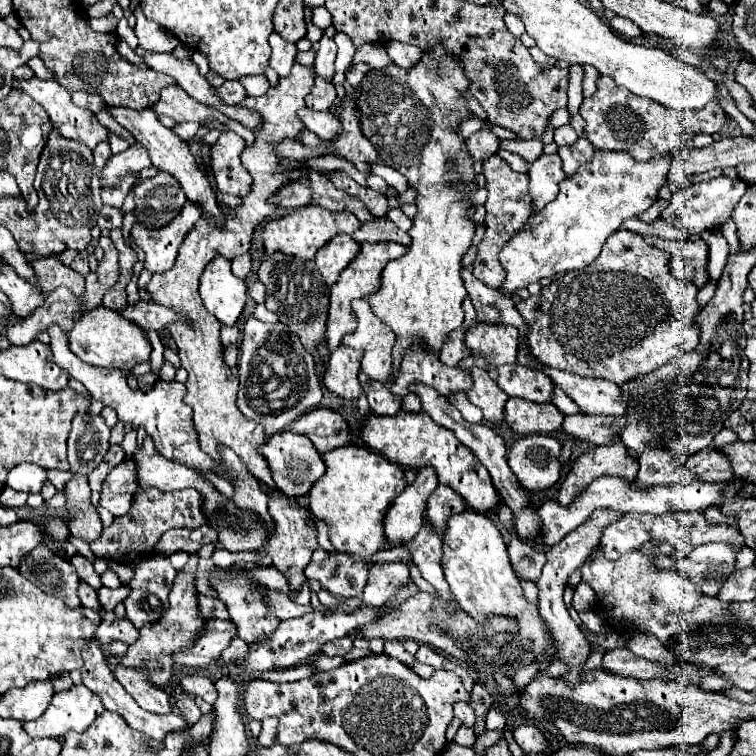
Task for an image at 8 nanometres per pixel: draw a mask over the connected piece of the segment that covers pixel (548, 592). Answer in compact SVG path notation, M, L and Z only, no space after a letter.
M604 510L594 512L594 514L590 516L590 520L586 520L580 528L572 530L568 536L564 536L564 540L562 540L560 544L552 546L552 548L546 552L548 560L546 560L546 564L544 564L544 570L542 570L540 580L536 582L536 586L538 586L538 590L540 590L540 592L538 592L540 614L542 614L542 618L546 620L548 628L550 628L550 632L552 632L552 638L554 638L554 642L556 642L556 658L562 660L562 662L566 662L566 664L570 666L570 670L564 672L564 674L560 676L560 680L564 680L570 688L576 688L576 686L582 684L582 674L584 674L584 672L582 672L582 666L584 666L584 662L586 662L588 656L590 656L590 644L586 642L586 638L584 638L584 634L580 632L578 624L570 618L570 614L568 614L568 610L566 610L566 604L564 604L564 600L562 600L564 582L568 580L568 576L570 576L578 566L584 564L584 560L586 560L586 556L590 556L592 548L598 546L600 536L602 536L602 528L606 528L606 526L612 524L612 522L616 522L620 516L622 516L620 512L604 512Z

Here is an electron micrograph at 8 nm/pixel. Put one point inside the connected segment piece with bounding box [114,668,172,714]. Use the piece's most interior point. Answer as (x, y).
(151, 698)

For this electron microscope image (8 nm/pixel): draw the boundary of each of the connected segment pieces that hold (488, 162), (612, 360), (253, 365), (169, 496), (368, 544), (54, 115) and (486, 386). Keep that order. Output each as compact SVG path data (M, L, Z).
M498 154L484 160L482 174L486 178L486 190L488 190L488 200L484 204L486 232L482 242L478 244L472 274L484 284L488 284L490 288L498 288L504 282L504 268L500 268L500 262L498 262L500 248L504 246L504 240L508 240L508 236L512 236L512 232L516 232L516 228L520 228L520 224L524 224L524 220L532 214L532 196L528 192L528 174L514 172L506 164L506 160L502 160Z
M614 232L592 264L582 270L566 272L550 286L544 286L540 296L530 296L516 304L516 310L530 324L530 352L546 366L622 384L696 348L700 338L700 330L694 322L700 310L696 304L698 288L676 280L668 268L666 256L666 252L644 244L634 232Z
M248 318L240 344L238 370L240 390L236 406L248 420L258 422L266 436L286 430L294 420L318 408L322 400L322 386L316 380L314 356L282 322L266 324L256 318Z
M156 488L138 490L132 510L126 516L116 516L112 526L104 528L100 540L96 544L90 544L92 552L100 558L108 558L122 564L140 564L144 558L152 556L154 544L160 540L160 536L170 528L198 528L202 526L204 514L200 512L200 494L192 492L192 488L180 490L180 492L160 492Z
M342 446L322 454L326 474L310 488L312 514L328 526L332 546L340 552L370 558L386 550L384 516L394 504L396 496L406 488L404 472L386 456L366 450L362 446Z
M32 78L32 80L14 80L14 86L20 88L22 92L26 92L32 100L36 100L48 114L52 126L68 140L78 140L84 146L88 146L90 150L94 150L100 142L108 142L108 130L96 120L96 114L84 108L78 108L70 94L64 92L64 88L60 88L60 84L56 84L54 80L40 80L40 78Z
M476 366L472 368L470 376L474 380L474 388L466 392L468 400L484 412L484 420L492 424L504 422L504 404L508 396L498 388L488 370Z

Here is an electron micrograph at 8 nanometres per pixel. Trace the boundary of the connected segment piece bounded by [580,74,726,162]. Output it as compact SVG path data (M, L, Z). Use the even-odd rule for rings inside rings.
M598 76L598 90L592 98L584 98L580 114L586 120L586 136L598 150L622 150L634 160L646 162L660 154L672 154L692 144L696 134L718 134L726 122L726 114L718 104L708 104L702 110L670 110L656 100L636 96L626 88L616 86L612 76Z

